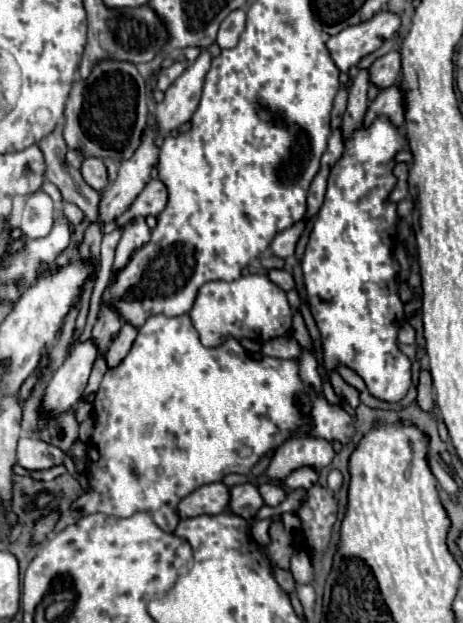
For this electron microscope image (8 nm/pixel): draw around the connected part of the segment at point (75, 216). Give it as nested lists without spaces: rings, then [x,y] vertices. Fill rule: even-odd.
[[[66,203],[66,205],[62,207],[62,211],[64,211],[64,215],[68,217],[68,221],[72,223],[72,227],[74,227],[74,225],[80,225],[82,219],[84,219],[84,213],[82,213],[76,205],[72,205],[72,203]]]

